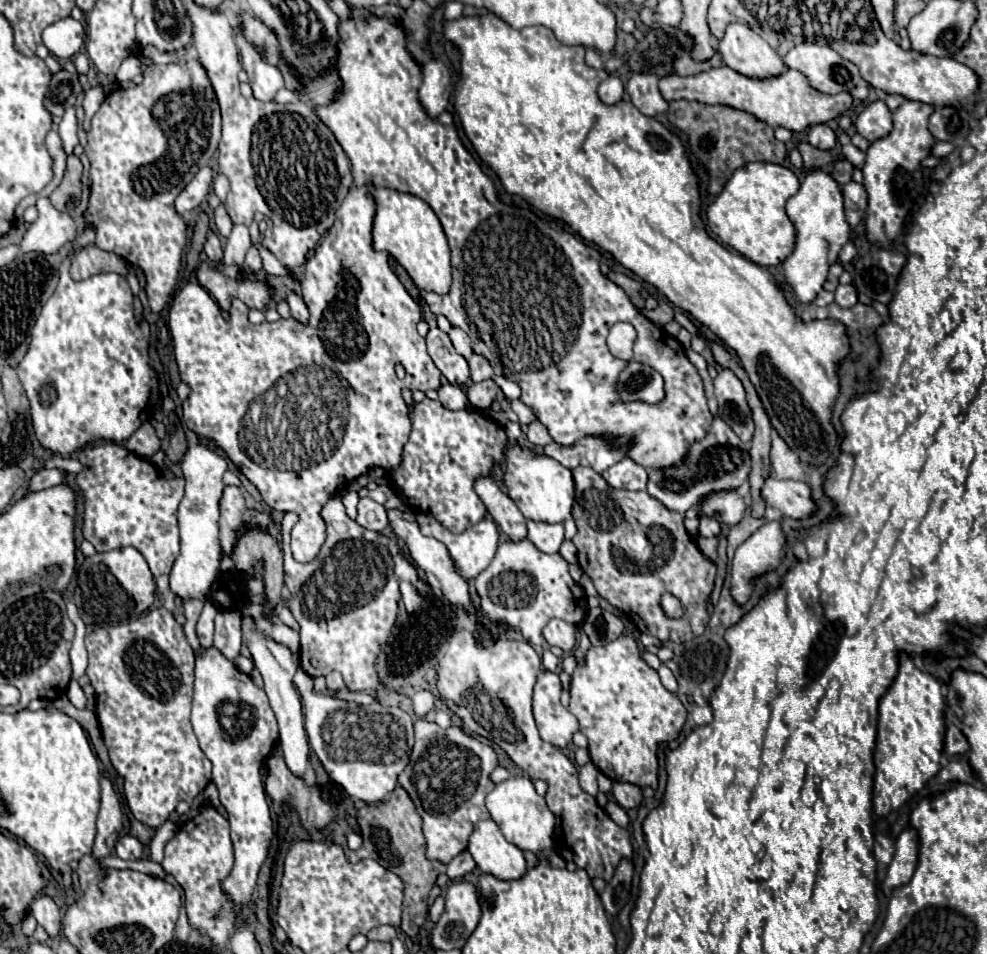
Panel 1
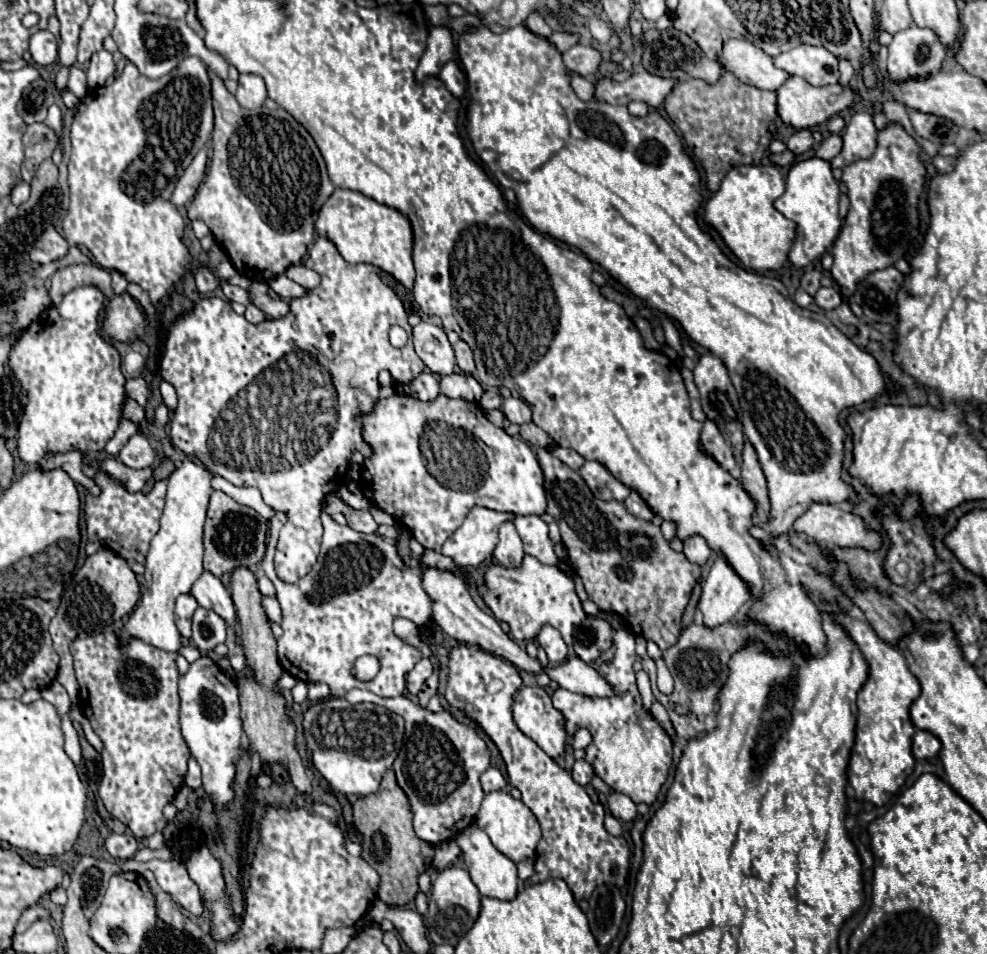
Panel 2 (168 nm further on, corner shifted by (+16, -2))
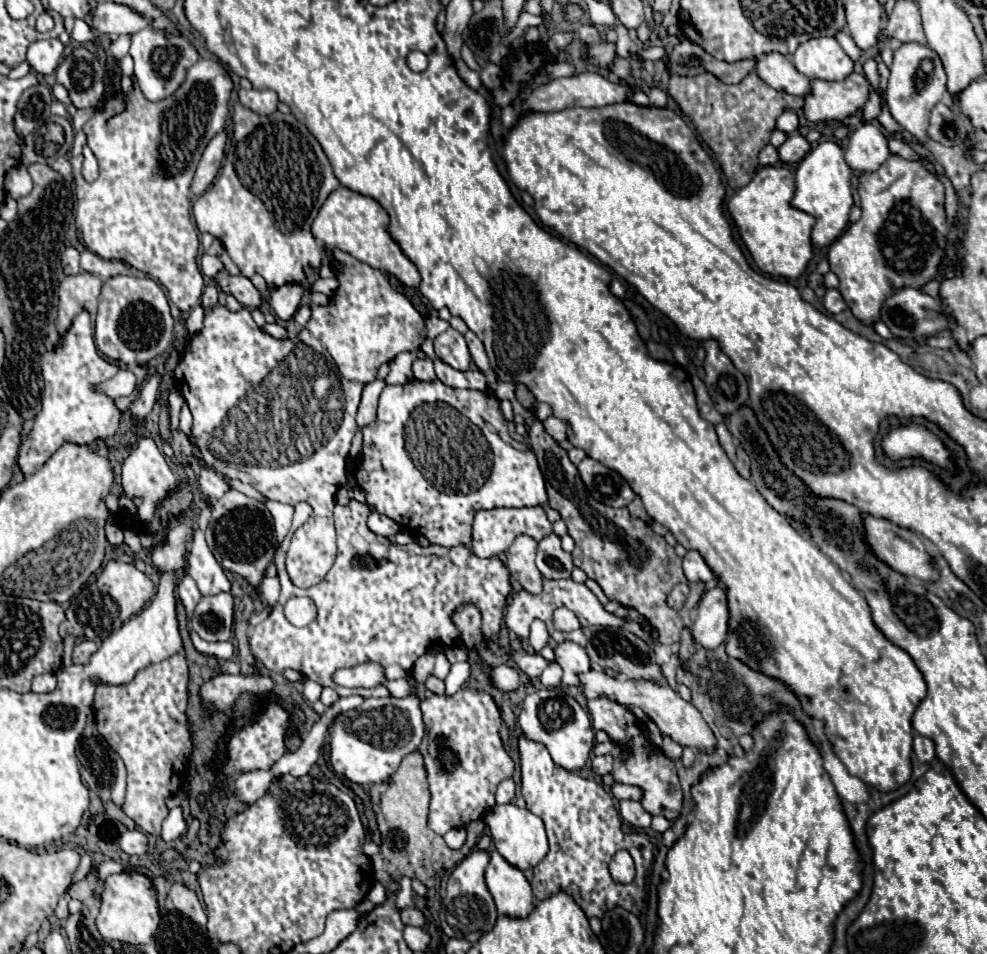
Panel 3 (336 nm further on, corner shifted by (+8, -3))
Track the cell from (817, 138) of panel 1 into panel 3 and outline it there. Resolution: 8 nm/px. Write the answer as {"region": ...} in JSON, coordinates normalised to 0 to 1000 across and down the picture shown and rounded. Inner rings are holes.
{"region":[[[813,140],[798,143],[798,147],[788,155],[792,170],[811,170],[821,159],[821,149]]]}

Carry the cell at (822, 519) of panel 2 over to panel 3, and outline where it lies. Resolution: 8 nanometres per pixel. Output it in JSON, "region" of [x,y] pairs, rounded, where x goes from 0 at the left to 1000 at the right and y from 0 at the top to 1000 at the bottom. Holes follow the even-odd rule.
{"region":[[[875,539],[875,566],[879,566],[879,574],[883,574],[883,581],[900,591],[904,597],[916,602],[916,604],[926,604],[932,606],[934,610],[944,610],[950,606],[948,595],[942,591],[942,581],[938,579],[934,566],[920,553],[914,553],[902,545],[896,543],[886,543],[881,539]],[[938,579],[938,583],[936,583]]]}

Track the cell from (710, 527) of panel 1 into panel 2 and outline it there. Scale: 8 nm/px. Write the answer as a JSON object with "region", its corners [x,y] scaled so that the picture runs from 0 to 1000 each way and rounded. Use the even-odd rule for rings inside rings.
{"region":[[[707,561],[693,567],[693,582],[695,582],[695,586],[697,586],[699,590],[703,590],[703,592],[713,594],[713,592],[717,590],[717,586],[719,586],[719,580],[721,580],[719,573],[717,573],[717,571],[713,569],[713,565],[709,565]]]}

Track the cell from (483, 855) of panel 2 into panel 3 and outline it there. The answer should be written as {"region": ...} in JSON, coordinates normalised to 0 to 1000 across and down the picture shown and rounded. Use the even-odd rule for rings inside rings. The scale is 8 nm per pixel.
{"region":[[[503,889],[496,893],[492,927],[503,945],[505,958],[535,960],[535,956],[541,952],[541,937],[531,914],[511,901]]]}

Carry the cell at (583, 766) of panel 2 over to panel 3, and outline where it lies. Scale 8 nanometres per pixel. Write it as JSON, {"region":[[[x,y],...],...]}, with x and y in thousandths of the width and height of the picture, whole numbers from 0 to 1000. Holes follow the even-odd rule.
{"region":[[[614,790],[614,792],[602,792],[600,795],[600,809],[606,811],[606,813],[612,813],[620,807],[620,792]]]}

